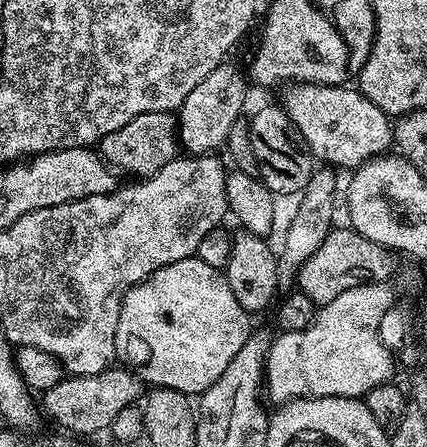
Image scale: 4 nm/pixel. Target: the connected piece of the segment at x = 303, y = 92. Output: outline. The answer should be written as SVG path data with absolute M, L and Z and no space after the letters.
M294 83L285 88L286 96L280 100L286 115L292 121L294 131L300 136L305 150L309 151L315 160L323 159L323 164L331 168L347 167L353 169L376 155L389 152L392 147L392 119L385 111L381 111L361 91L350 85L329 87L323 83Z

